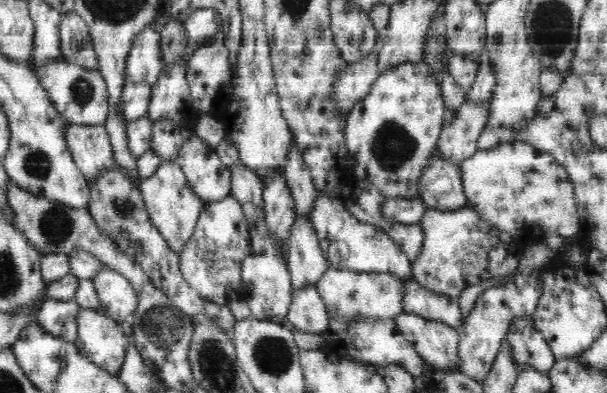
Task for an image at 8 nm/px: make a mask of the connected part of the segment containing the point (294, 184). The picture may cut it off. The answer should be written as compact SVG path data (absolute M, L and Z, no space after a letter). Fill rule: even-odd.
M293 137L284 172L289 191L294 199L296 215L306 217L306 220L310 221L309 215L313 211L313 201L317 197L318 189L315 187L311 172L304 165Z

